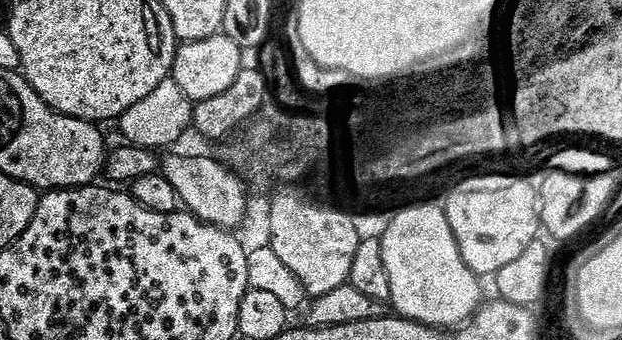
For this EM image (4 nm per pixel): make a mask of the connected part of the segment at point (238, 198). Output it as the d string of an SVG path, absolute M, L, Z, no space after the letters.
M171 154L161 162L161 173L169 184L173 184L175 197L183 202L188 211L196 218L211 226L234 231L235 226L243 222L247 214L247 190L243 187L244 179L233 170L228 170L218 157L194 158L191 154Z

